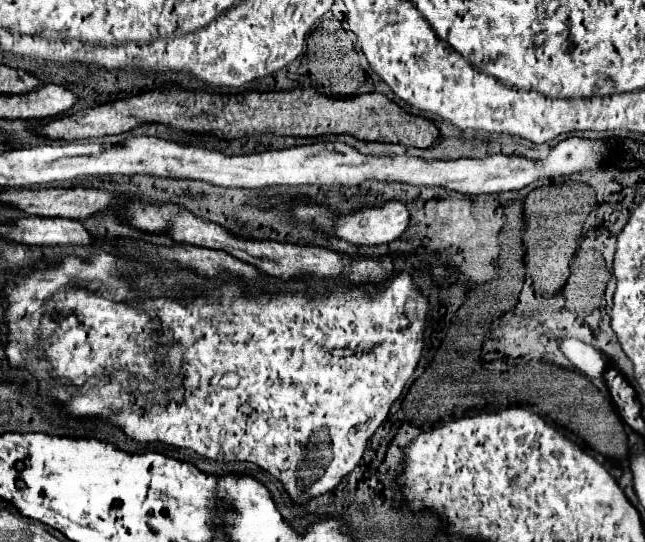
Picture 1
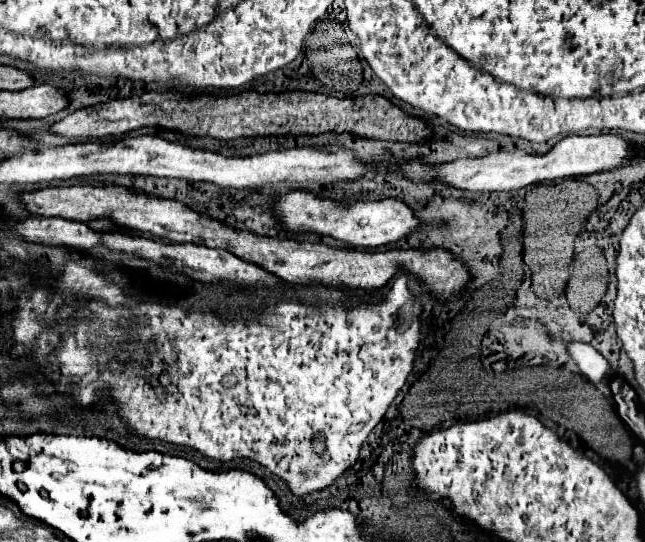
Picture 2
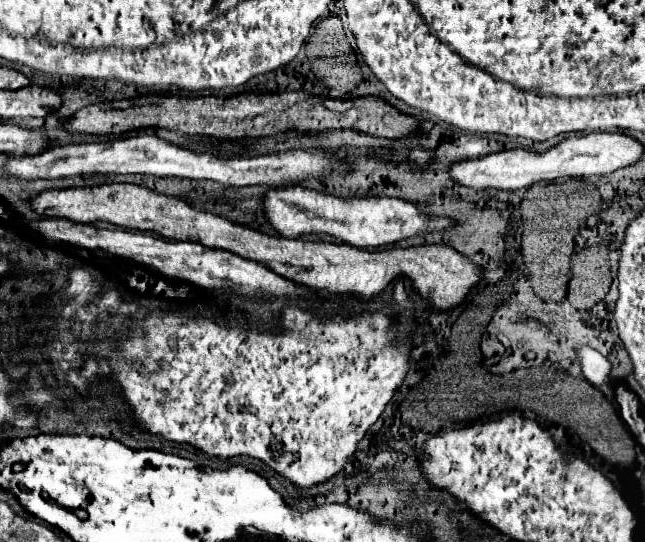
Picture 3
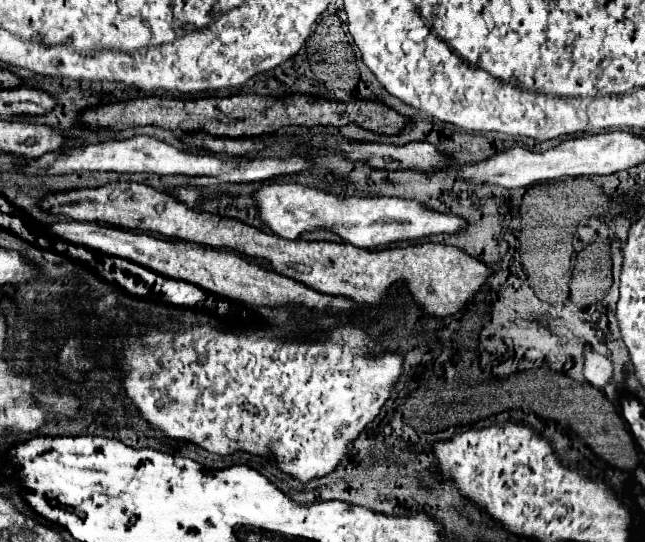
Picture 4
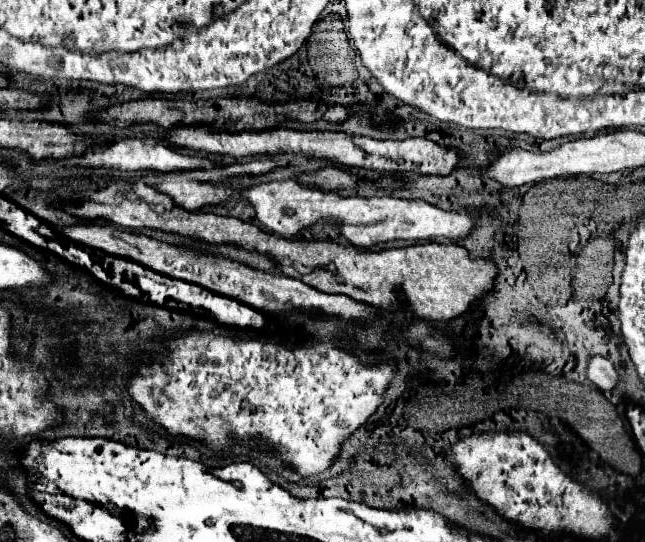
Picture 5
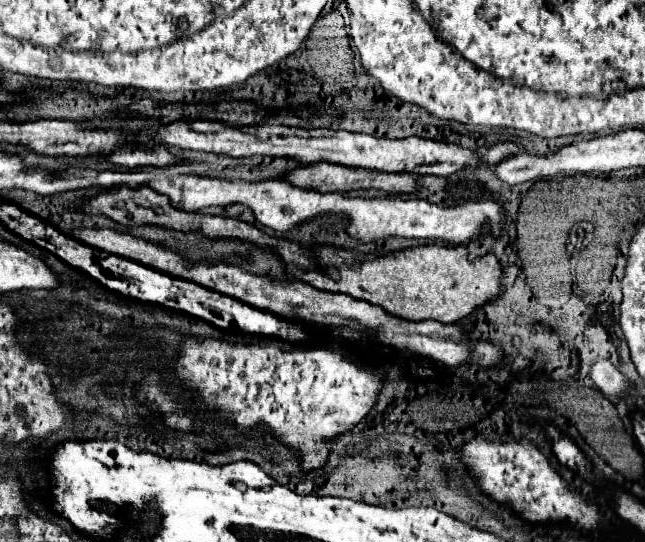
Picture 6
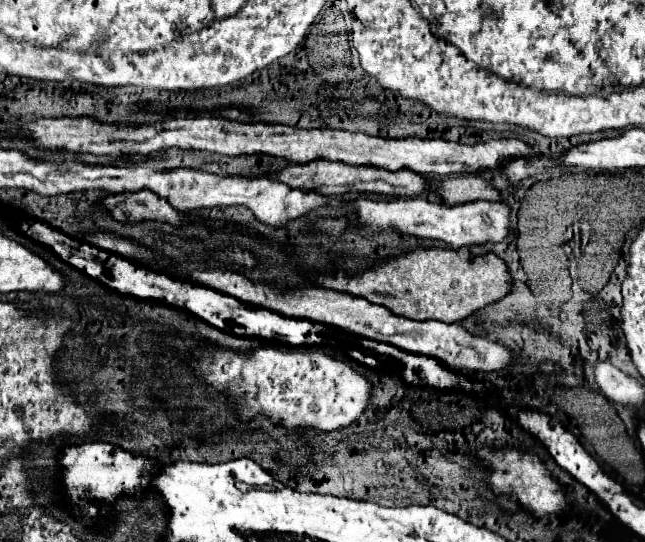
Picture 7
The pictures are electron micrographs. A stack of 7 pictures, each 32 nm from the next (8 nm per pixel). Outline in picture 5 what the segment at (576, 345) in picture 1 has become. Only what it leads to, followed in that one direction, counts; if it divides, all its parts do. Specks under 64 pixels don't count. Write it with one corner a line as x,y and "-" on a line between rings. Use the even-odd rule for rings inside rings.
592,356
588,360
588,366
586,366
586,378
596,384
602,392
614,388
618,384
618,378
616,378
616,368
614,364
604,358
604,356

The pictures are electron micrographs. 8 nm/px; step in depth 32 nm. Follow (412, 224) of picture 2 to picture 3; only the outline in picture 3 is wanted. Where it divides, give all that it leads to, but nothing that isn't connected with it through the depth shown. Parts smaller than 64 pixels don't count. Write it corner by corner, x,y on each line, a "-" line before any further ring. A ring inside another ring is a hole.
302,186
278,188
270,190
264,198
268,222
280,232
282,236
296,238
300,234
310,232
326,232
350,246
356,248
378,248
384,244
398,242
402,238
416,236
420,232
432,232
440,228
450,228
452,220
428,220
420,216
414,204
396,198
354,198
354,200
340,200
334,196
326,196
316,190
308,190

